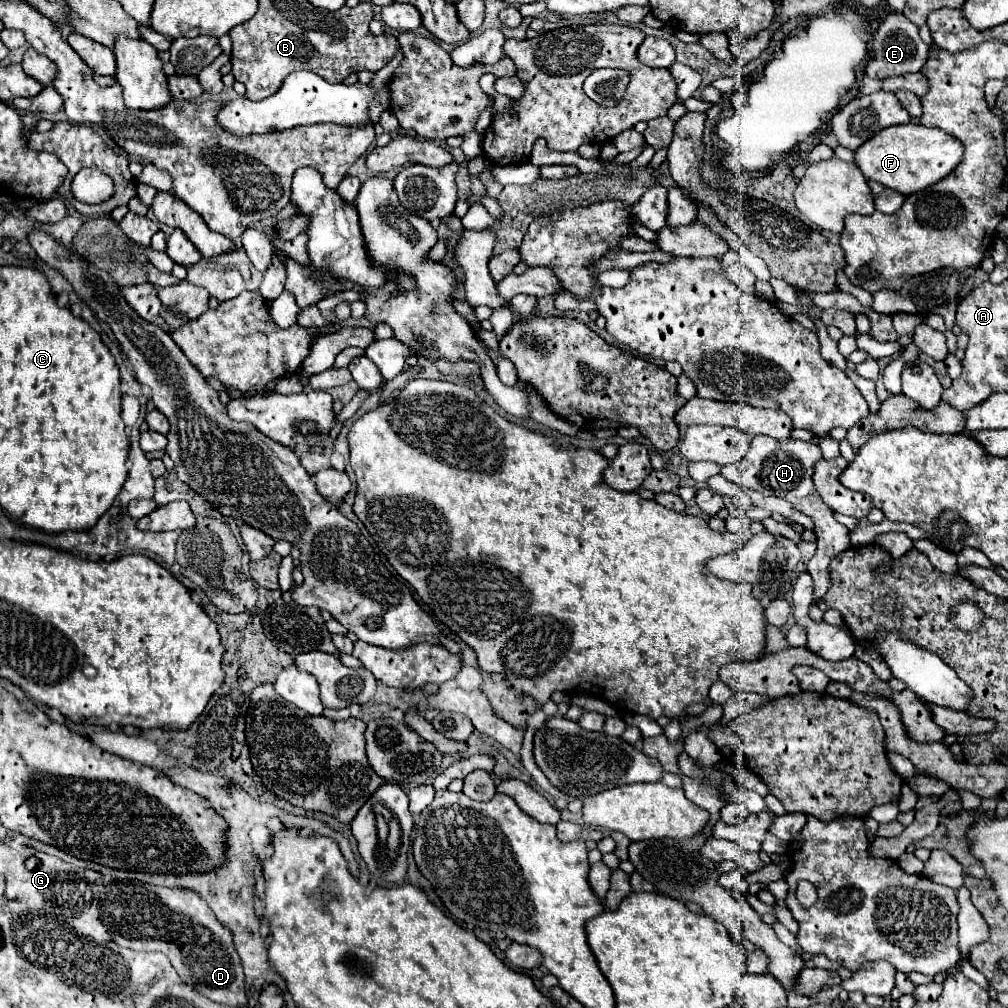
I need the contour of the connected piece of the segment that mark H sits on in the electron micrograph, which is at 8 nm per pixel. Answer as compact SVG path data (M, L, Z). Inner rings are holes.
M756 435L748 455L744 459L740 459L740 463L724 465L720 471L728 481L732 481L740 487L746 487L746 489L754 489L762 495L782 497L782 499L790 501L798 511L802 511L814 519L818 549L816 549L816 555L808 561L808 573L814 579L814 601L820 599L830 587L830 561L832 561L832 557L842 553L850 545L848 529L834 519L834 511L828 505L824 505L820 495L816 495L816 489L812 483L812 471L820 459L822 459L822 451L816 443L794 441L794 439L778 441L778 439L772 439L768 435Z

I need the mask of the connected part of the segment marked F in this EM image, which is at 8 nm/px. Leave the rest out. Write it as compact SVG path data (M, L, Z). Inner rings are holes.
M916 123L892 125L876 133L860 149L856 149L856 165L860 167L864 177L900 191L902 195L922 191L932 183L948 177L948 171L954 171L960 165L962 157L964 145L956 137L944 133L942 129L928 129Z

